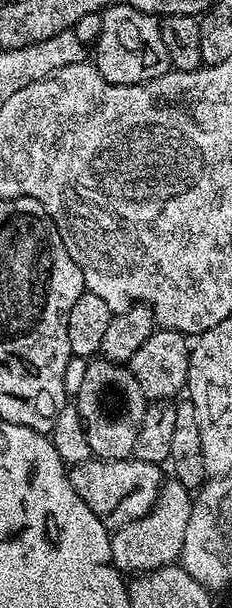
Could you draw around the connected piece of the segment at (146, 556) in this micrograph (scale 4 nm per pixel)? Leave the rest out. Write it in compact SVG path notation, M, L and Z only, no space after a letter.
M173 477L163 482L154 508L144 517L117 528L110 536L114 568L123 576L133 577L143 571L177 564L182 558L184 533L188 530L188 517L192 517L192 492Z

